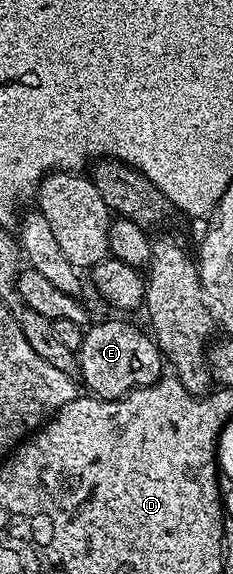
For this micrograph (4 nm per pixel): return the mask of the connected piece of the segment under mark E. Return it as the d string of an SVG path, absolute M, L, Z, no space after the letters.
M121 318L95 322L85 330L85 339L79 351L79 378L83 386L85 381L85 386L89 389L86 391L90 395L98 398L121 398L127 391L150 386L162 377L163 355L144 329L141 331L139 327L132 326Z

